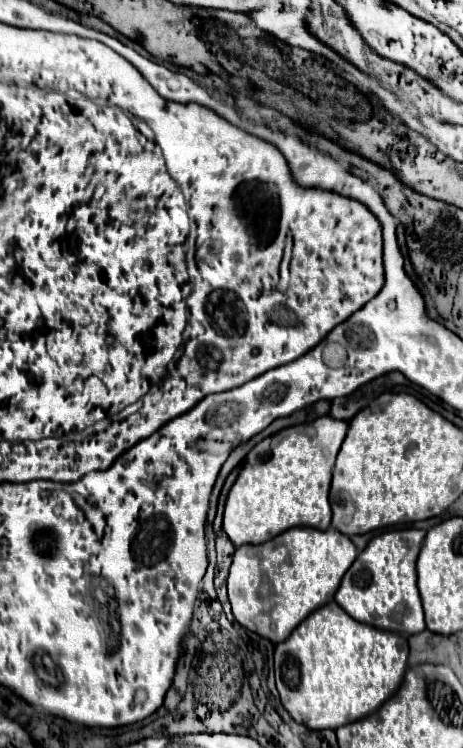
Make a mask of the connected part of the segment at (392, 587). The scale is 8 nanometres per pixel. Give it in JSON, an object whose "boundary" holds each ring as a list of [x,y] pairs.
{"boundary":[[[402,529],[376,535],[346,571],[336,603],[356,621],[394,633],[414,635],[426,629],[424,611],[416,587],[416,559],[426,531]]]}

